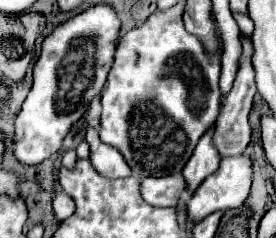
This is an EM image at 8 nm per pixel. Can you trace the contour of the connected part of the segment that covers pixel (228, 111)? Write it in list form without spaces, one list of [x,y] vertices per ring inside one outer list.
[[[240,34],[240,44],[242,44],[242,56],[240,56],[240,64],[238,64],[238,74],[234,80],[234,88],[230,90],[230,94],[224,100],[224,106],[220,110],[220,116],[216,120],[214,126],[214,146],[218,148],[218,152],[222,156],[238,156],[244,152],[244,148],[250,144],[250,124],[248,124],[248,114],[252,108],[252,98],[256,94],[256,82],[254,82],[254,66],[252,66],[252,40],[246,34]]]

